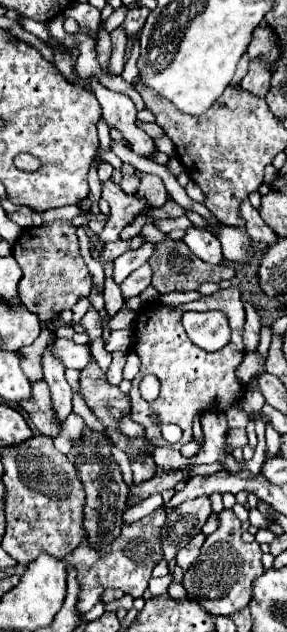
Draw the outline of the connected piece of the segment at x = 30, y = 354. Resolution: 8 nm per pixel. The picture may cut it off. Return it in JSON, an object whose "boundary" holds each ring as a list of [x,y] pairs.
{"boundary":[[[41,325],[40,336],[36,338],[36,342],[32,346],[20,348],[20,360],[22,360],[22,370],[24,374],[30,378],[30,382],[34,380],[42,380],[42,352],[46,346],[46,340],[50,339],[50,332],[46,327]]]}

